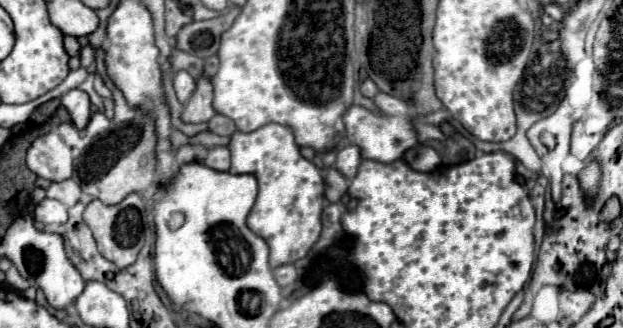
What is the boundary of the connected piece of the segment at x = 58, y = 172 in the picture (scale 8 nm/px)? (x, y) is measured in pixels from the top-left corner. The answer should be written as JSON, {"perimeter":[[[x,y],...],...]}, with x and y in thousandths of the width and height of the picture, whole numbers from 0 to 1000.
{"perimeter":[[[88,405],[59,418],[43,454],[43,509],[79,552],[104,552],[117,527],[114,448]]]}

